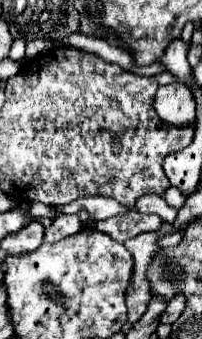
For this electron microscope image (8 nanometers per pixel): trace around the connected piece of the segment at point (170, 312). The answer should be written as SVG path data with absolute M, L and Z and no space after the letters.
M180 293L180 295L176 295L176 297L168 303L168 309L166 309L164 315L160 317L160 323L174 323L174 321L182 315L184 307L186 307L186 299L184 299L182 293Z

